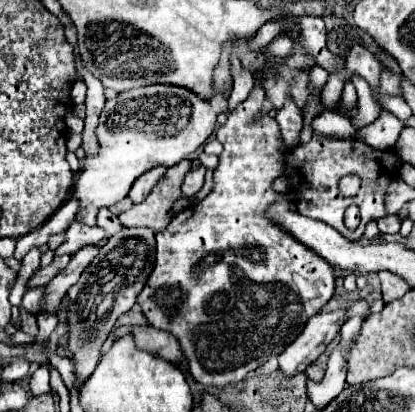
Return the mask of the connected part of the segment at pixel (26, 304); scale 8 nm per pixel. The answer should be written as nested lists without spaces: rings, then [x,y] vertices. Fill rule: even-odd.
[[[45,286],[28,290],[21,303],[21,307],[29,313],[36,314],[41,308]]]

